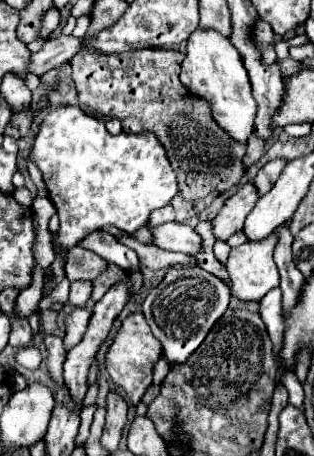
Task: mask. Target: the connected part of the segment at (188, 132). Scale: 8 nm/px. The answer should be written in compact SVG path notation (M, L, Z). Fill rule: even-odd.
M86 47L82 49L82 53L76 53L72 57L70 65L72 65L72 79L80 103L92 107L94 111L106 117L118 117L126 133L138 133L138 131L156 133L170 157L172 169L178 173L178 185L182 197L194 201L206 197L212 191L224 193L234 185L238 185L238 181L244 175L242 157L246 145L236 143L232 137L228 137L228 133L222 131L218 123L212 119L210 103L206 99L196 97L180 83L178 75L182 61L184 61L184 53L176 49L136 49L134 53L98 53L96 49Z

